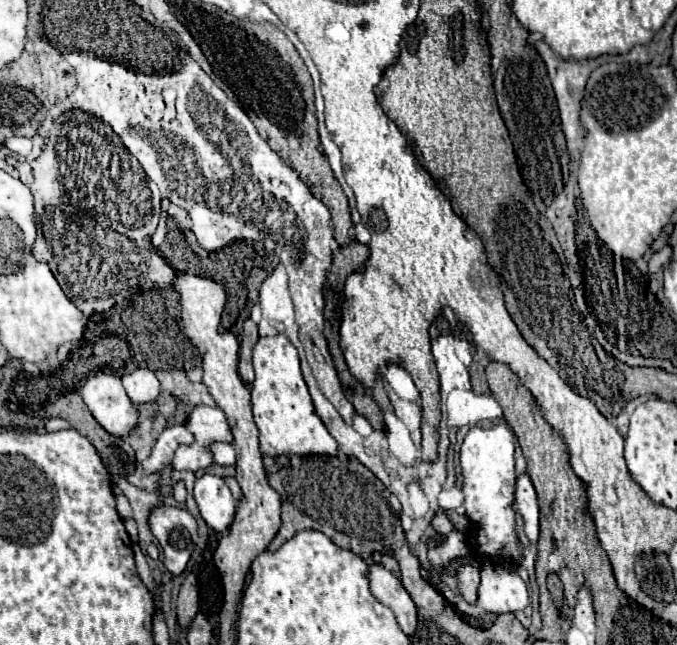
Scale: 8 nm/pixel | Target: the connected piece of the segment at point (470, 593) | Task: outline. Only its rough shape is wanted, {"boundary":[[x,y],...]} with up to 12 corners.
{"boundary":[[460,565],[460,595],[468,603],[476,601],[480,571],[474,565]]}

